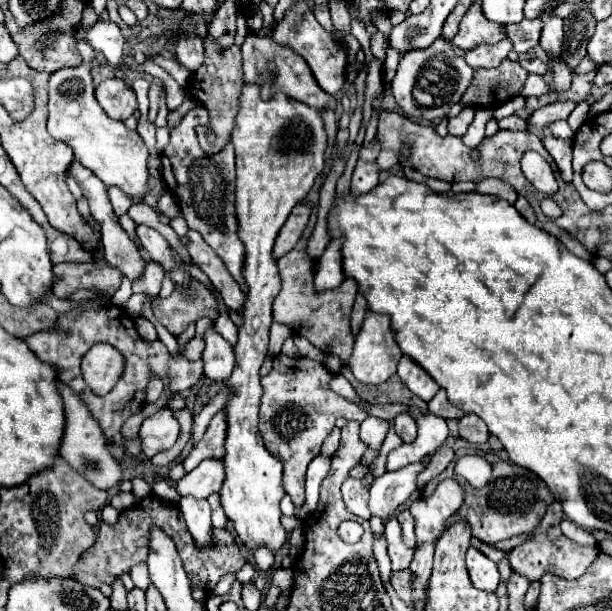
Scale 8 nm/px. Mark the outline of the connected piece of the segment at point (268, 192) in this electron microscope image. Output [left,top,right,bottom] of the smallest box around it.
[210,83,328,555]

